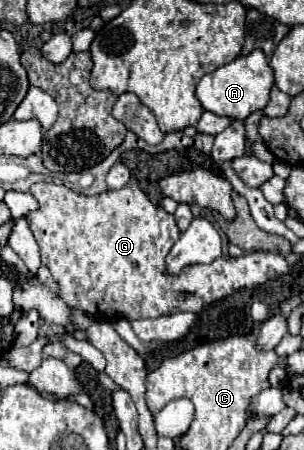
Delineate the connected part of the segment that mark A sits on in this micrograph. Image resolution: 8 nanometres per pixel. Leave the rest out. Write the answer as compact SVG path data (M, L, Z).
M252 50L248 56L238 56L236 60L220 66L218 70L202 76L196 86L196 98L208 112L228 116L232 120L246 120L254 110L262 110L268 104L272 86L274 74L266 54L262 50Z

